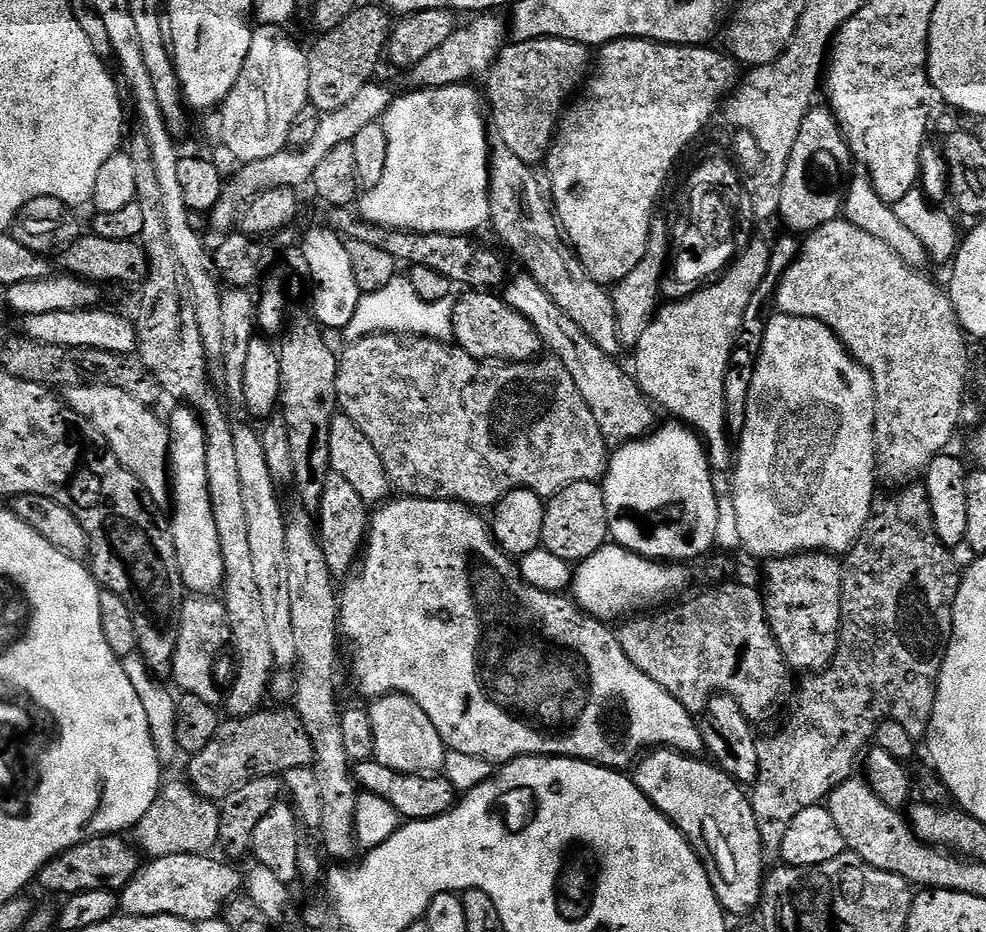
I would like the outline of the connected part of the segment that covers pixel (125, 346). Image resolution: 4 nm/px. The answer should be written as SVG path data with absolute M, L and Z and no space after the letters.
M54 310L50 314L30 314L23 317L23 335L34 342L42 342L46 346L62 346L77 350L88 349L90 351L112 351L114 354L133 355L137 351L137 334L135 323L126 315L119 316L116 312L96 312L100 310Z

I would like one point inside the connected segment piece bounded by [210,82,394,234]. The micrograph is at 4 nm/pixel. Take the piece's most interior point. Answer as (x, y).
(288, 169)

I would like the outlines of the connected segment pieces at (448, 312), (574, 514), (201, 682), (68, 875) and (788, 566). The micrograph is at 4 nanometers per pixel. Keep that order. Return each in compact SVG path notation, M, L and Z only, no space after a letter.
M397 274L382 290L361 295L354 310L354 318L349 322L346 335L349 341L361 340L363 336L391 334L401 338L427 338L447 341L452 336L452 310L443 303L417 303L411 286L403 275Z
M587 480L586 482L574 482L547 501L544 514L542 544L547 552L556 556L557 561L564 562L564 560L573 560L573 562L579 562L590 558L599 548L604 547L609 536L608 511L604 505L604 489L599 483L591 480Z
M188 598L181 603L178 609L179 616L180 625L176 628L177 637L175 636L174 659L172 659L170 673L171 679L176 679L176 684L181 688L179 690L181 693L194 696L202 702L213 706L219 705L222 700L222 690L220 694L220 688L216 685L216 676L212 671L216 668L216 659L219 658L220 651L224 647L227 649L230 644L228 613L226 613L226 609L219 599Z
M120 834L94 836L68 848L60 856L55 856L38 873L38 884L48 892L61 892L61 897L76 896L79 892L89 892L99 888L111 889L112 884L123 886L140 871L142 860L136 857L137 849L124 841Z
M801 552L795 556L777 556L769 559L764 568L768 581L762 587L766 597L766 611L772 625L772 635L780 643L784 659L793 669L823 670L832 662L840 647L840 633L844 619L844 578L842 564L835 555L827 552Z

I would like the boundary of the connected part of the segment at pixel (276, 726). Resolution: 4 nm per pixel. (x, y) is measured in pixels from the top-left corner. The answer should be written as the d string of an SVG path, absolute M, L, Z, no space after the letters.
M267 708L244 718L223 721L214 738L191 757L187 779L192 788L207 801L222 802L234 790L258 778L283 777L288 768L288 751L292 748L291 722L294 722L292 712Z

